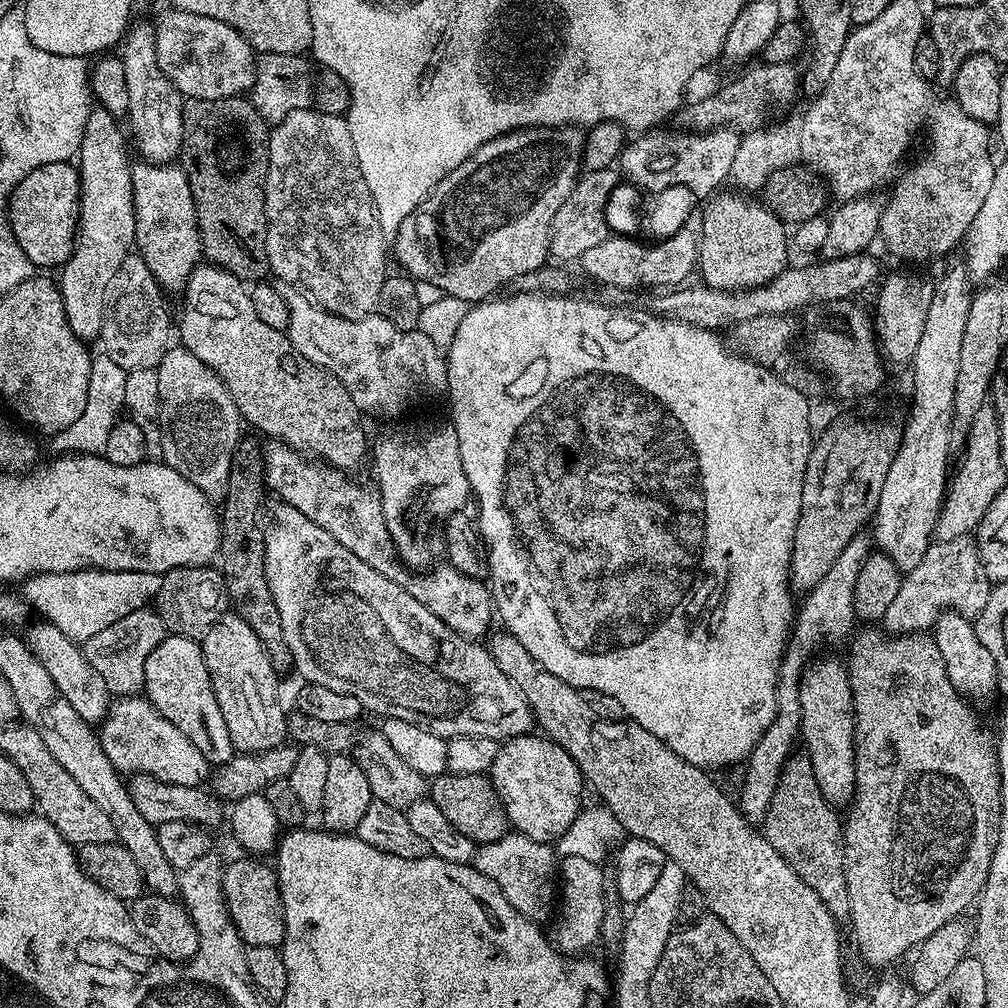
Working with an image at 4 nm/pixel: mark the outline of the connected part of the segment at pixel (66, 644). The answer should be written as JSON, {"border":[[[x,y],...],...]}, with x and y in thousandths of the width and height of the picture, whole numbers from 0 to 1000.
{"border":[[[38,615],[38,618],[32,620],[27,629],[24,629],[24,636],[29,646],[50,669],[55,683],[65,692],[69,700],[76,704],[78,710],[90,718],[100,717],[106,710],[111,689],[101,674],[101,669],[98,669],[84,653],[82,644],[66,633],[62,625],[45,615]]]}

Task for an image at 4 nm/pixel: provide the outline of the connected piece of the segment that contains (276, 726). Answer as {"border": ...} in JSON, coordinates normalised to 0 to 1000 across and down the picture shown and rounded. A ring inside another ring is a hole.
{"border":[[[223,609],[212,617],[209,625],[200,634],[204,665],[211,678],[216,701],[227,725],[228,736],[233,745],[263,746],[279,741],[287,729],[284,706],[277,702],[258,683],[266,683],[275,667],[270,664],[266,647],[260,641],[256,629],[238,611]],[[283,730],[283,734],[282,734]]]}

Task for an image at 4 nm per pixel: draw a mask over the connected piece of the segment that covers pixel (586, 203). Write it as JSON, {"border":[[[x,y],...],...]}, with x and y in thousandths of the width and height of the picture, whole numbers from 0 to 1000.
{"border":[[[610,166],[580,170],[571,180],[571,185],[562,196],[554,210],[550,213],[547,224],[547,253],[556,258],[574,259],[581,248],[593,244],[593,240],[602,238],[605,229],[603,226],[601,212],[602,197],[606,189],[616,182],[617,175]]]}

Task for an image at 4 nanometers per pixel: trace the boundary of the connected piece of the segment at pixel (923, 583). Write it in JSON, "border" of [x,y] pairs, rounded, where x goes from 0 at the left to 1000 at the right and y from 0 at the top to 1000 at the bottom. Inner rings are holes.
{"border":[[[963,531],[922,539],[919,550],[915,550],[915,558],[894,574],[891,589],[877,610],[876,622],[886,629],[915,627],[928,620],[935,605],[947,605],[967,613],[982,599],[980,582],[982,576],[972,563],[972,549]]]}

